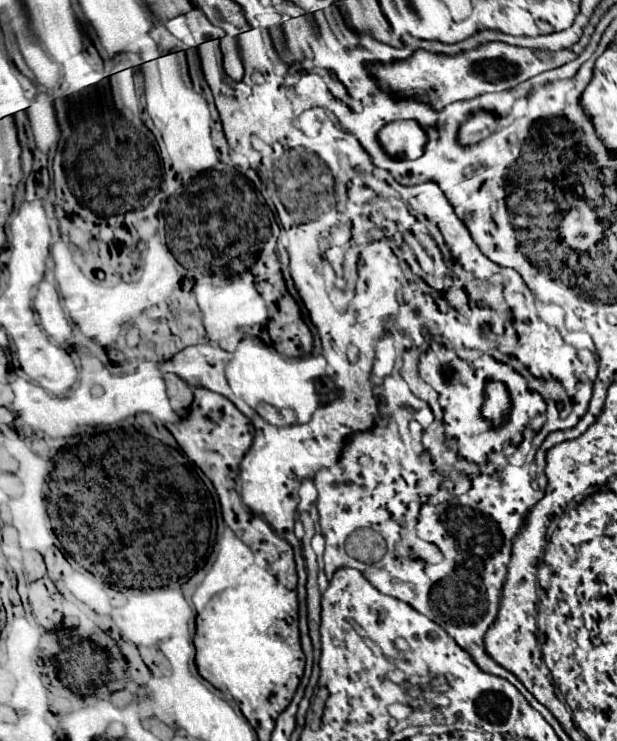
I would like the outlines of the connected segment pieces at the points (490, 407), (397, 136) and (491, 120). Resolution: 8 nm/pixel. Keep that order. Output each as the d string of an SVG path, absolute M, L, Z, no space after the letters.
M487 383L485 385L485 395L487 395L487 399L485 399L485 405L483 405L483 415L495 427L499 427L505 421L509 409L511 409L509 393L507 393L503 383Z
M395 121L379 131L379 143L387 155L403 155L405 159L417 159L423 155L427 135L415 121Z
M477 113L477 115L471 115L461 127L459 127L459 143L463 145L473 145L473 143L479 143L481 139L489 137L493 131L495 131L495 125L497 125L497 119L493 113Z

